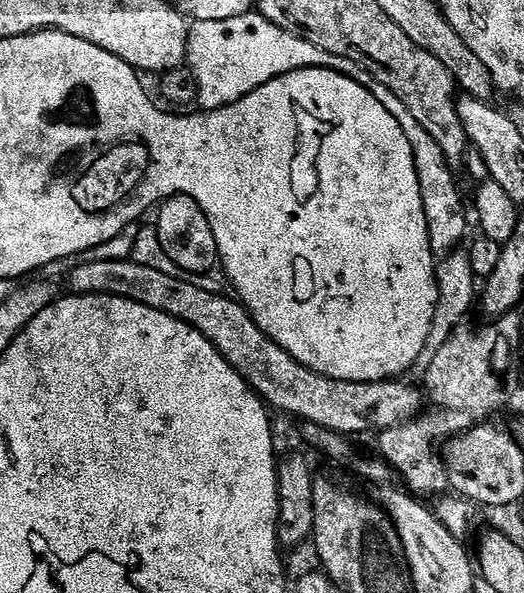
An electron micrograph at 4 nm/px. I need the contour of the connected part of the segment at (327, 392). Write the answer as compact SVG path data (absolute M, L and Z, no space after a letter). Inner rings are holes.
M102 256L99 257L99 262L80 263L79 266L76 267L70 274L69 289L75 294L107 294L108 296L120 296L124 300L132 300L136 304L144 304L148 308L156 308L156 312L165 312L168 316L172 316L178 322L183 322L184 324L194 327L194 329L200 331L200 333L202 333L203 336L205 336L205 338L212 343L216 349L218 349L220 356L224 356L226 363L230 365L230 367L247 382L247 384L250 385L255 394L257 394L258 397L266 403L267 407L274 409L275 406L275 408L278 409L278 412L289 416L291 419L301 420L303 423L320 425L322 428L330 429L332 432L345 436L355 436L354 434L366 434L369 430L374 430L373 432L381 432L383 430L391 430L397 426L403 426L405 422L410 422L423 413L424 407L422 407L422 398L424 402L424 394L419 387L418 391L416 387L409 386L408 383L402 382L406 380L387 380L384 382L349 382L348 380L332 380L328 376L312 372L309 368L307 368L307 366L300 364L297 360L295 360L295 358L288 352L284 352L284 348L280 348L280 344L273 342L273 340L269 338L269 336L267 336L266 333L252 320L252 316L247 312L245 306L243 306L241 302L235 300L233 297L230 297L231 299L226 298L227 295L225 293L209 294L204 291L203 288L196 286L191 282L191 280L187 280L185 277L177 278L176 276L164 275L163 272L158 272L153 268L146 268L131 260L108 260Z

